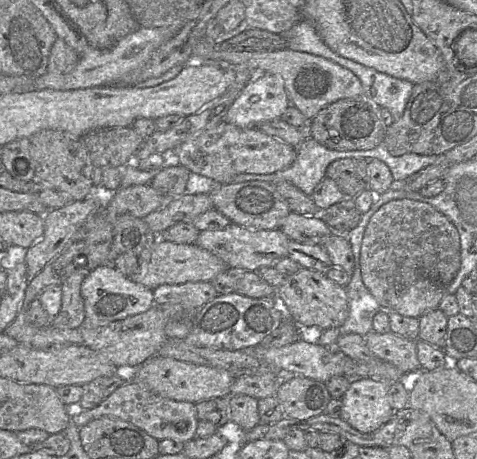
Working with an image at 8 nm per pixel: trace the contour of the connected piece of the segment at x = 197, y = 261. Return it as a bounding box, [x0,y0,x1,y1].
[131,238,230,290]

